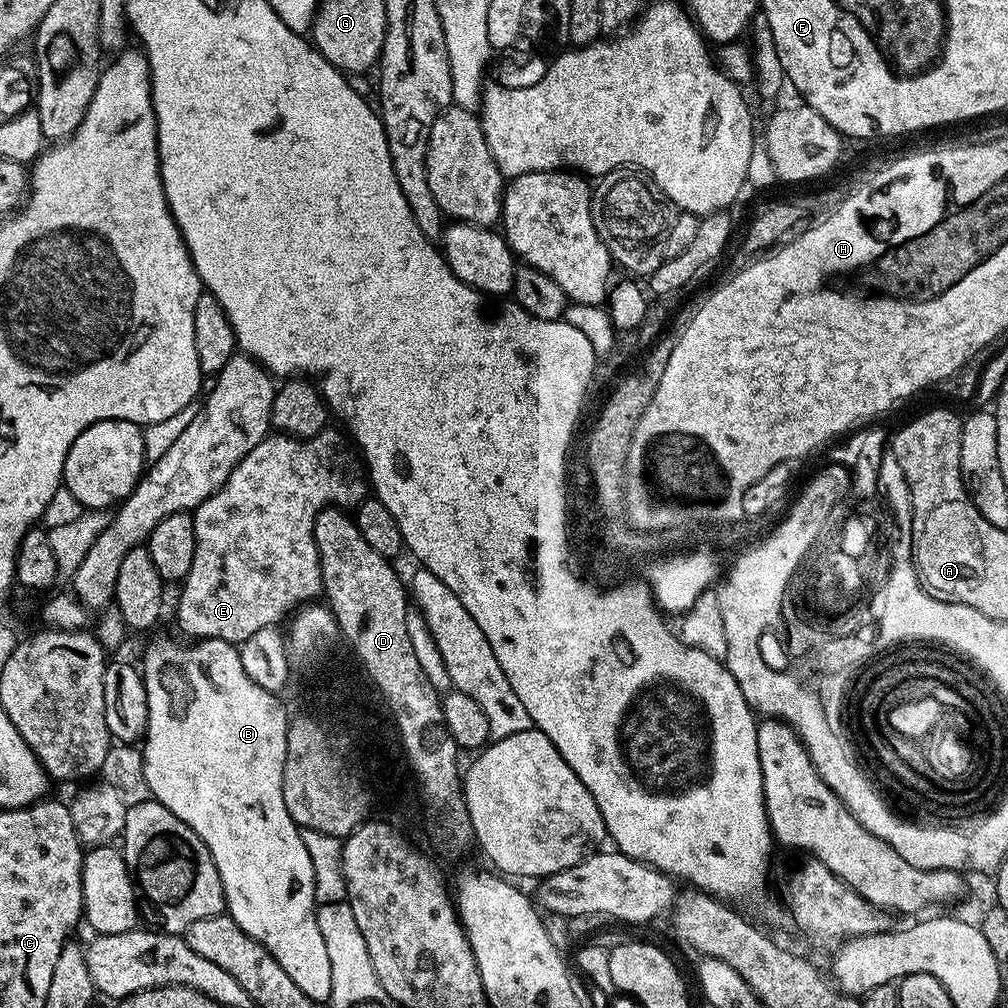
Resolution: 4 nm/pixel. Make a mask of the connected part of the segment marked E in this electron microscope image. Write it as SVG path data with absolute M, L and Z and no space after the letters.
M325 430L314 437L306 437L304 439L283 434L269 434L265 436L262 442L258 442L258 446L254 446L254 450L250 450L250 454L246 454L246 458L242 458L242 462L238 462L238 466L234 466L230 478L226 478L224 485L213 496L206 498L206 502L202 502L194 509L192 512L194 538L196 539L194 562L190 562L190 574L179 585L180 601L176 604L176 620L180 623L181 630L186 635L192 636L188 638L191 638L193 641L225 640L239 646L246 638L250 638L250 634L255 634L257 630L262 630L263 628L279 625L281 623L279 620L283 616L285 618L291 617L297 608L313 603L323 593L322 566L318 558L318 546L314 542L316 515L322 509L330 507L345 510L355 509L356 505L365 500L370 492L370 484L366 479L365 469L358 459L357 449L349 443L345 433L343 431L340 432Z

